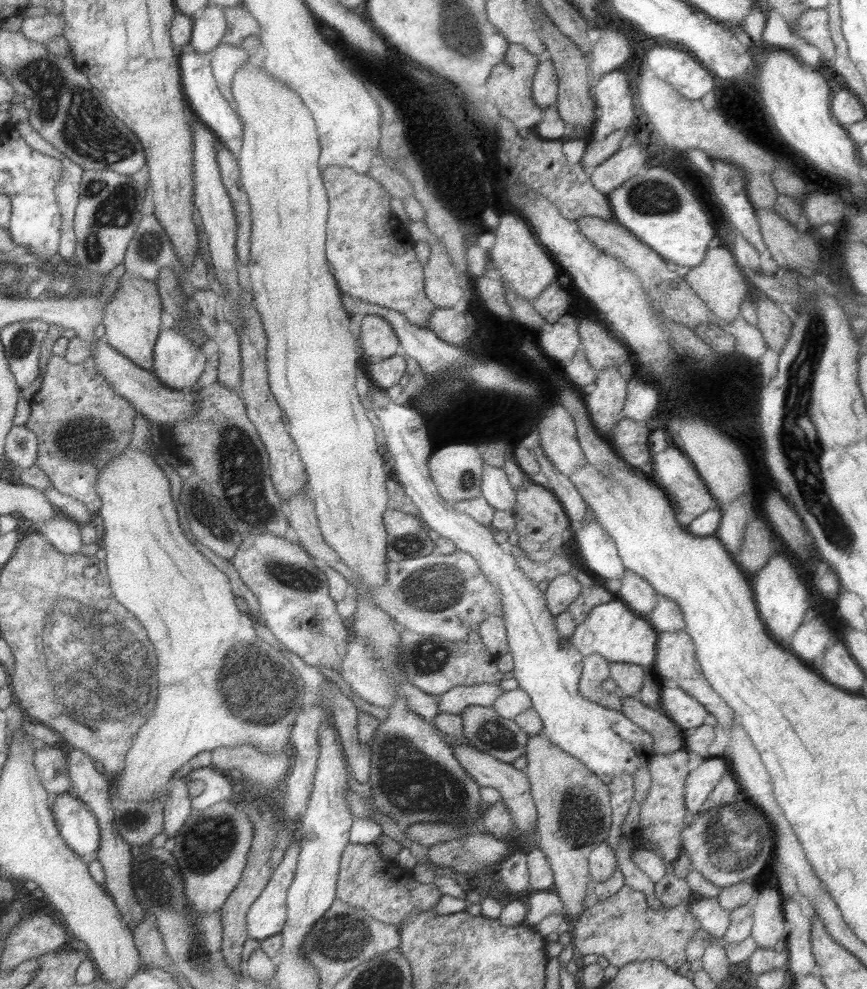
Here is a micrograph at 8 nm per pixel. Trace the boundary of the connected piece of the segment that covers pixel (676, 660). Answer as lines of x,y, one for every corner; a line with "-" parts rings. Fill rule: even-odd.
679,630
679,632
659,632
659,638
657,638
657,656
655,656
653,670
657,670
657,674
663,676
663,678
673,680
683,692
687,692
689,696
693,696
711,716
715,716
717,726
731,730
733,712
731,712
731,708
727,708
725,700
711,688
711,684
703,676
703,670
701,670
701,666
695,660
695,644
693,644
691,636
685,630

